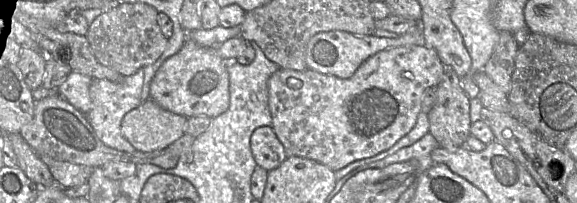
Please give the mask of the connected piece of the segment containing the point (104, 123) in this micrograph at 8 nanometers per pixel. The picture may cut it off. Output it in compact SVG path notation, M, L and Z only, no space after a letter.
M140 68L132 75L124 76L119 82L110 82L106 79L92 80L89 88L92 102L91 109L85 115L98 138L106 146L126 153L134 153L136 151L133 145L122 135L121 123L129 111L140 106L143 102L143 78L143 68Z

